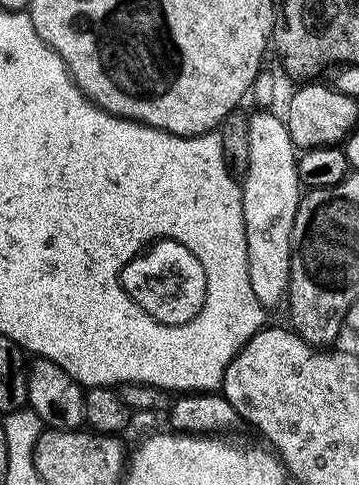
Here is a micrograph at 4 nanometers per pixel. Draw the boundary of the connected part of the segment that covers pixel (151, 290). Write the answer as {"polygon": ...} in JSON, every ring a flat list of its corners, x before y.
{"polygon":[[155,241,125,265,121,286,143,312,164,325,186,325,199,315,207,299,207,275,203,263,178,241]]}

